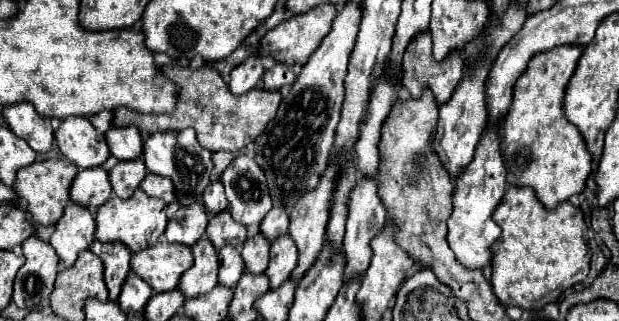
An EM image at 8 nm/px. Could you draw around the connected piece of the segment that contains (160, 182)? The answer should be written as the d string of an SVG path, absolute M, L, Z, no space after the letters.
M147 174L145 180L141 182L141 190L149 196L155 196L155 198L161 198L163 202L167 204L173 204L177 202L177 196L175 196L175 186L169 178L165 176L157 176L157 174Z

